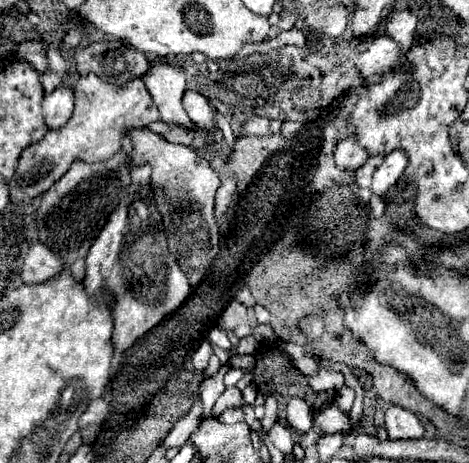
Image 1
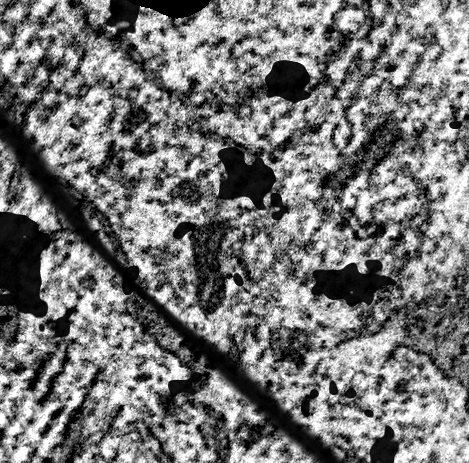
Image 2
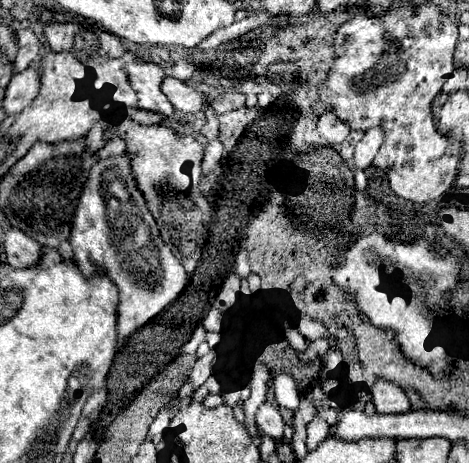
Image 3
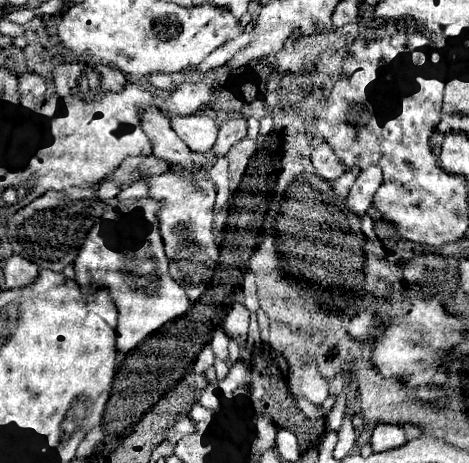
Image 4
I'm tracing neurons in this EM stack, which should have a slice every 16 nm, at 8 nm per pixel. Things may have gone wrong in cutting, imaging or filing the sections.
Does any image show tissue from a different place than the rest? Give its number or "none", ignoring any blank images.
2

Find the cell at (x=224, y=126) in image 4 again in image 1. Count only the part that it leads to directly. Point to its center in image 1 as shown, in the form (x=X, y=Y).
(x=256, y=127)

